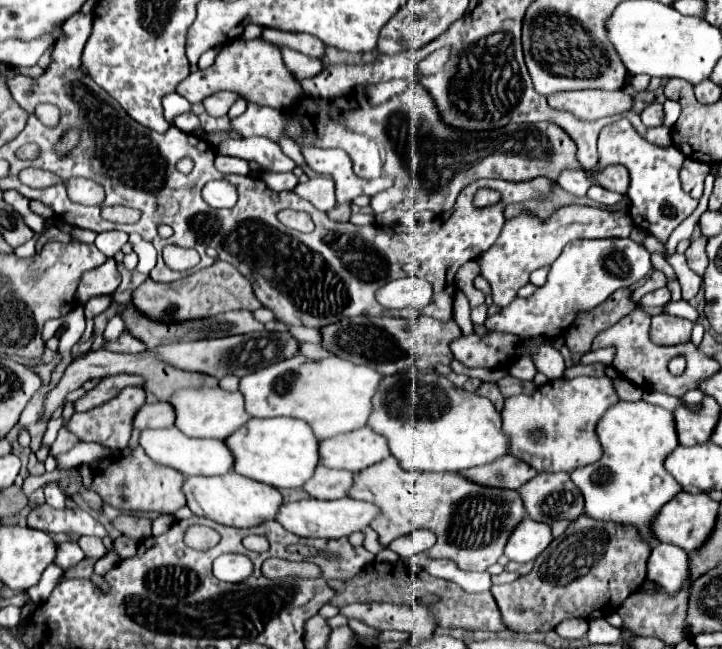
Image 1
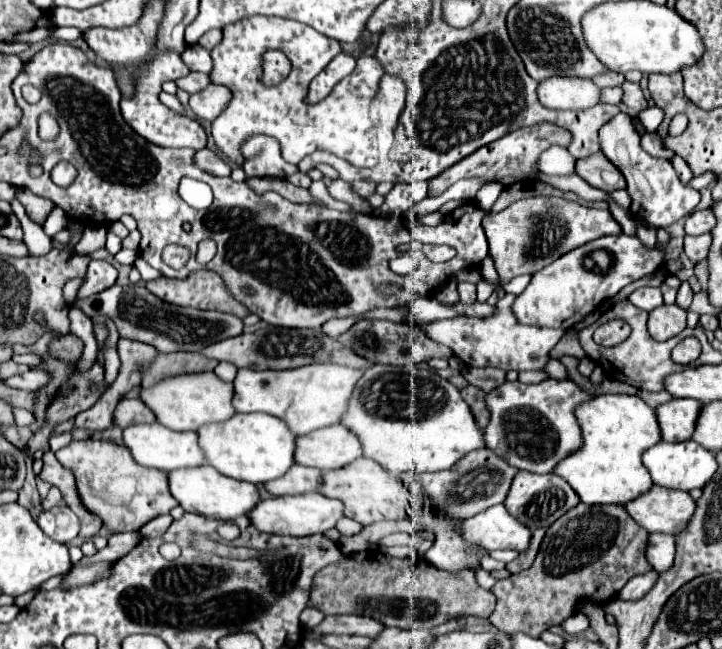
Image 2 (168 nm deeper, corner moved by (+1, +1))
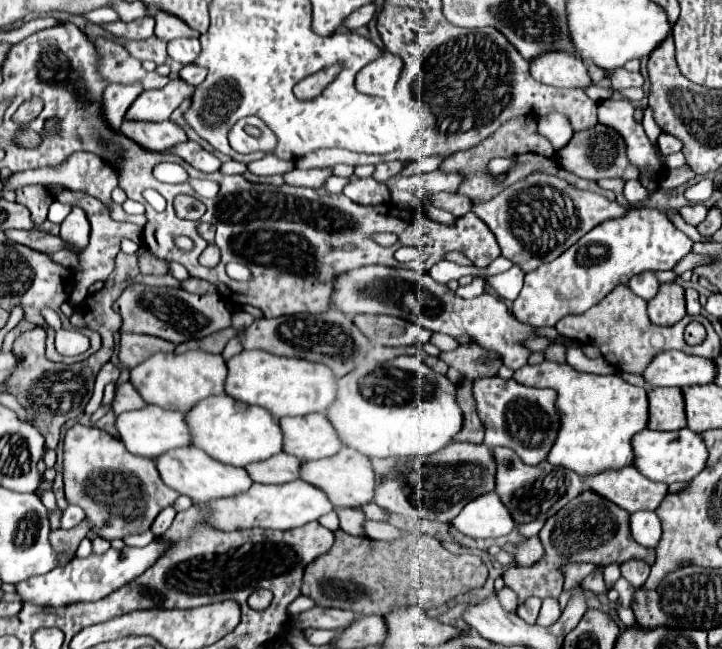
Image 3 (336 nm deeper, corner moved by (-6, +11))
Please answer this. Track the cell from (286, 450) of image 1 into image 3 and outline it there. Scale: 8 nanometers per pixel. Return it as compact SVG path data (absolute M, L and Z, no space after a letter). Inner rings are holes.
M213 395L195 403L185 413L185 423L189 427L191 445L233 467L243 467L253 461L269 459L273 453L281 453L283 437L277 419L273 419L263 407L247 405L229 395Z

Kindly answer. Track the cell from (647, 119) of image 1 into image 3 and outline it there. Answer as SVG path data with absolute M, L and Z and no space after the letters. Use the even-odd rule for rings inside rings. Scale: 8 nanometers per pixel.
M625 67L607 71L607 77L609 77L613 89L617 89L617 91L619 89L627 89L627 87L641 87L643 85L641 73L629 73Z

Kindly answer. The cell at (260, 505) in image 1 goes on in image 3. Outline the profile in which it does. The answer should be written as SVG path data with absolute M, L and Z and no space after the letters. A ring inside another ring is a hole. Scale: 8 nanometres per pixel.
M193 445L171 449L153 461L155 461L155 467L157 467L163 483L181 495L191 497L193 501L207 501L213 497L233 497L233 495L249 489L253 483L249 479L249 475L245 473L245 469L225 465L225 463L209 457L203 449L193 447Z

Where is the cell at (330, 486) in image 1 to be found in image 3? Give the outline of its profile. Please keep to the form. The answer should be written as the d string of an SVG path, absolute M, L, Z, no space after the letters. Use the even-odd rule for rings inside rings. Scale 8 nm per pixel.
M277 453L265 461L255 461L245 465L249 477L257 483L289 483L299 479L299 461L287 453Z

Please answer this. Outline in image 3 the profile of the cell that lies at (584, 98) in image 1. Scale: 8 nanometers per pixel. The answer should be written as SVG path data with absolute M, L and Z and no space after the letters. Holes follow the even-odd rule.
M549 51L535 57L529 61L529 73L533 79L553 87L585 89L591 85L585 63L565 51Z

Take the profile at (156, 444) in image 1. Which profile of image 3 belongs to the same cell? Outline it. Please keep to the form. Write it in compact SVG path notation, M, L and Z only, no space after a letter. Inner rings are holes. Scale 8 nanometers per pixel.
M147 405L143 409L125 411L125 413L117 415L115 429L119 433L119 439L125 443L125 447L133 455L141 455L141 457L149 457L149 459L159 457L161 453L165 453L169 449L191 445L191 441L189 441L189 429L185 425L185 415L181 411L161 409L157 405Z

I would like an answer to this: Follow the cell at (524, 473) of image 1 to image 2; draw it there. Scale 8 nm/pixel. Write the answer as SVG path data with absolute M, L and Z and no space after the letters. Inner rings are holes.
M484 447L478 451L472 451L470 455L466 455L466 459L460 459L452 469L446 471L438 471L438 473L426 473L420 477L414 475L402 475L402 479L414 489L414 487L422 487L422 491L426 491L426 495L430 495L430 501L434 503L434 507L444 513L446 517L474 517L480 511L486 511L492 505L504 503L512 479L516 477L518 469L508 465L502 457L498 457L492 449Z

